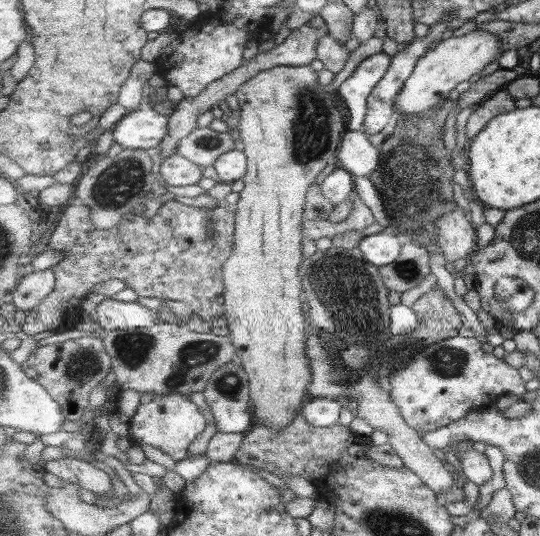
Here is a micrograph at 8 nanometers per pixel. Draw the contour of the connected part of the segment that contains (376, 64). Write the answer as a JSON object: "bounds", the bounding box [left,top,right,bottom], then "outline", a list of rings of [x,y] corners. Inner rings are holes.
{"bounds":[338,51,393,132],"outline":[[[382,51],[365,59],[354,74],[338,89],[351,112],[349,129],[358,132],[365,128],[369,111],[369,98],[390,70],[393,57]]]}

